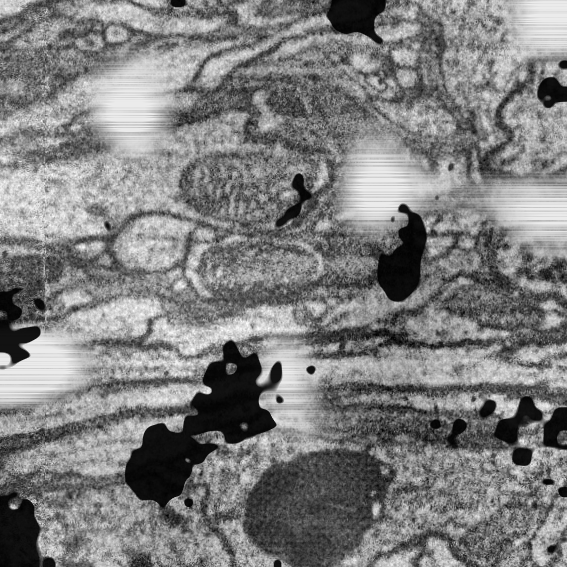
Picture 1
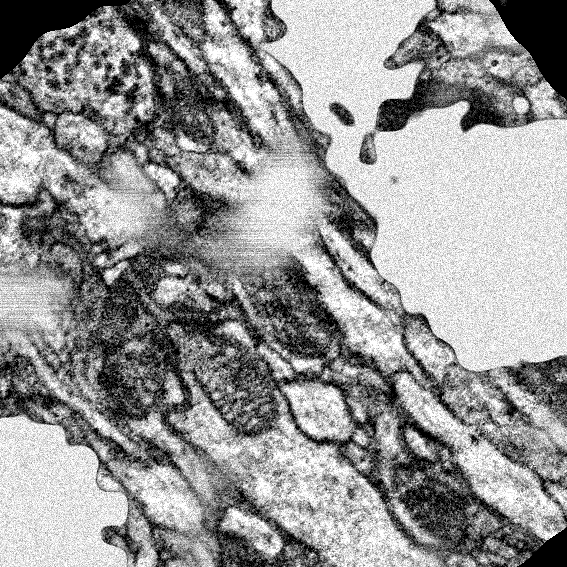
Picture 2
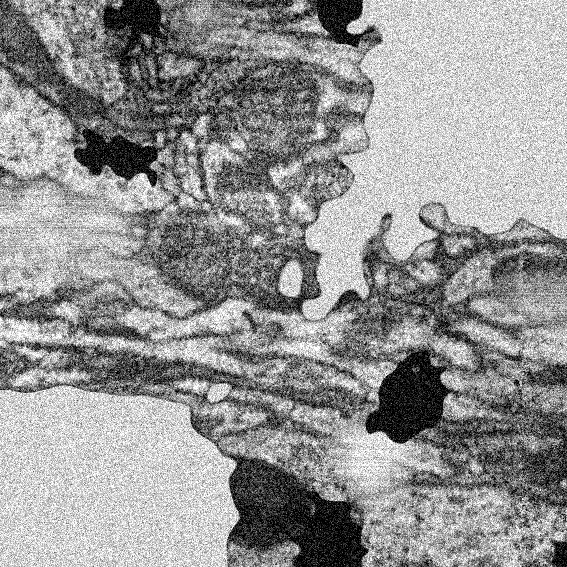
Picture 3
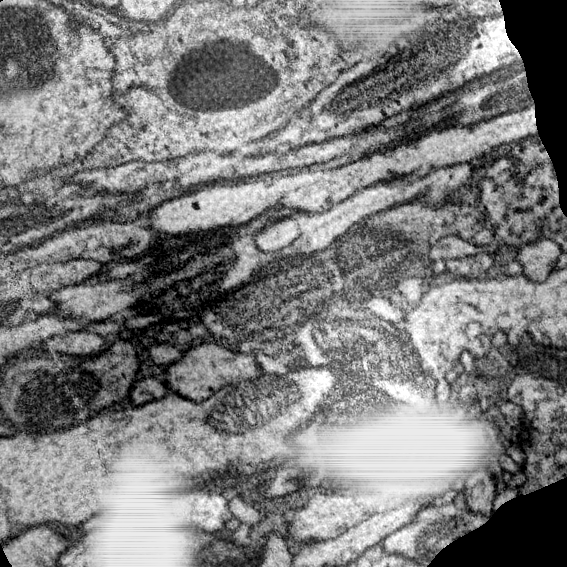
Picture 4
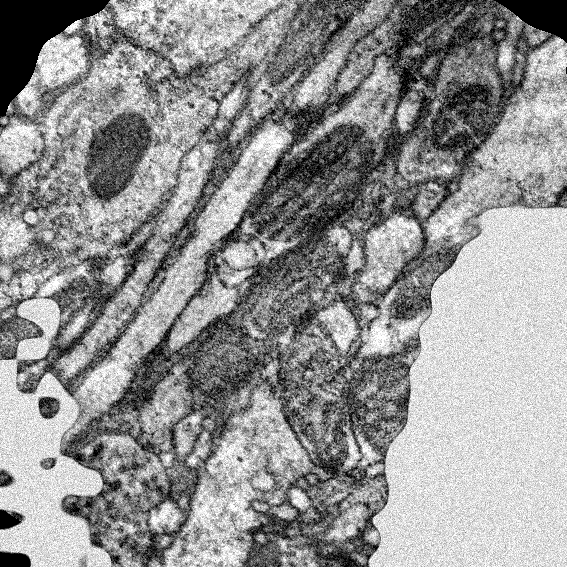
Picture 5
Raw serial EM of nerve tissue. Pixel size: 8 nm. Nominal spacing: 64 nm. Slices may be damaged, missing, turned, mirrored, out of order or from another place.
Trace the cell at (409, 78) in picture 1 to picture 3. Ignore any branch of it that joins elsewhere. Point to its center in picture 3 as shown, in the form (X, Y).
(174, 66)

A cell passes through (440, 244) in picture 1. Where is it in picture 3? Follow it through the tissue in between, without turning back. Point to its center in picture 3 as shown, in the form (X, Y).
(123, 247)

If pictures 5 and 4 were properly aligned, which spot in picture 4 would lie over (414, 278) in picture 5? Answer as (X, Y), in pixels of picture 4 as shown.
(232, 404)

